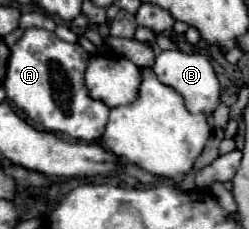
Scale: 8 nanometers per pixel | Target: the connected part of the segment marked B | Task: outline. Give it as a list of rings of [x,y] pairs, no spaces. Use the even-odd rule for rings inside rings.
[[[164,50],[162,54],[156,56],[156,64],[152,66],[152,70],[162,84],[174,88],[184,98],[188,112],[192,112],[192,114],[202,112],[206,116],[212,116],[214,110],[218,108],[220,84],[218,84],[218,78],[214,74],[212,64],[202,54],[186,54],[186,52],[178,52],[178,50]]]

